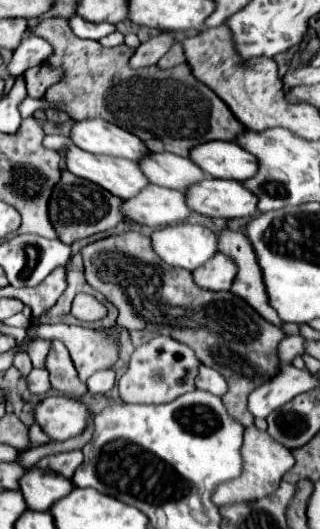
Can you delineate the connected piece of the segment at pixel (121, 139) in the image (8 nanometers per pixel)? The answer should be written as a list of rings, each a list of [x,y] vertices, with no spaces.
[[[86,118],[74,122],[74,126],[70,128],[70,138],[74,146],[92,154],[108,154],[136,162],[142,156],[150,154],[140,138],[100,118]]]

